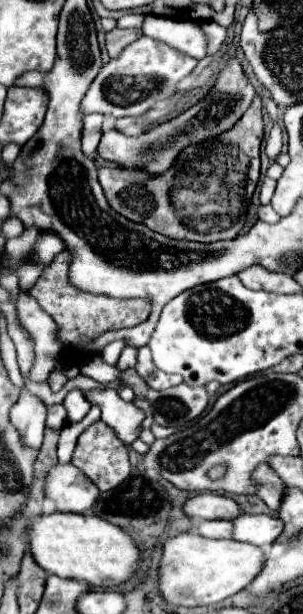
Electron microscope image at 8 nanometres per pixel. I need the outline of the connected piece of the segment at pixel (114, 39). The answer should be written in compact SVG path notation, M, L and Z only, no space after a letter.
M113 29L107 33L107 53L109 57L117 57L125 45L137 41L141 37L141 29Z

